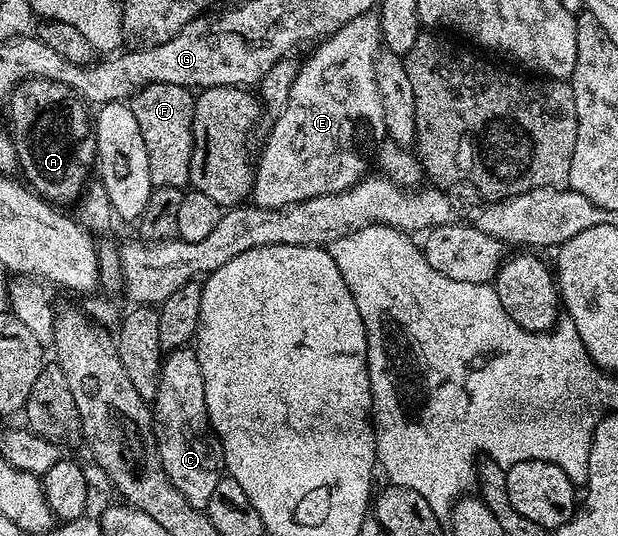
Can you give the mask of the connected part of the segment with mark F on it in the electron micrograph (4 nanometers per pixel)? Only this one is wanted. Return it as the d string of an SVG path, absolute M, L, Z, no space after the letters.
M155 83L147 84L134 92L131 96L130 107L135 119L139 122L139 129L143 134L143 141L147 148L148 171L154 187L180 187L189 183L190 157L193 152L193 100L194 92L186 87L175 84Z

